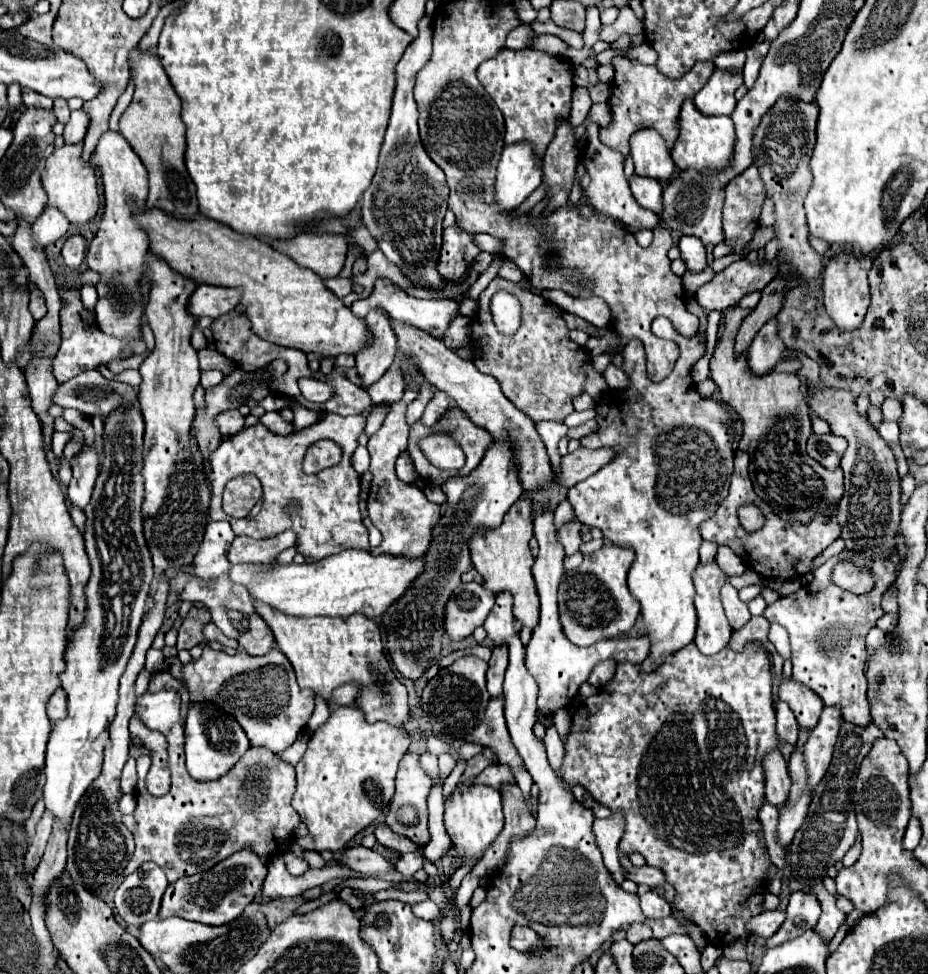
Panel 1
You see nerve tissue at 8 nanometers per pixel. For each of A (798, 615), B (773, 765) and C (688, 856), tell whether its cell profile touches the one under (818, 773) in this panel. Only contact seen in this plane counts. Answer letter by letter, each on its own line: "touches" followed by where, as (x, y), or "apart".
A: touches (840, 710)
B: apart
C: apart

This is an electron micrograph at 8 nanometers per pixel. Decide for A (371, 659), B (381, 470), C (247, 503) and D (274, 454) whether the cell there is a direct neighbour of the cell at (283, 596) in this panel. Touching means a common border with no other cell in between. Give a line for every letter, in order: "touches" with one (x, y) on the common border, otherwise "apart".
A: touches (311, 616)
B: touches (395, 555)
C: apart
D: touches (343, 551)

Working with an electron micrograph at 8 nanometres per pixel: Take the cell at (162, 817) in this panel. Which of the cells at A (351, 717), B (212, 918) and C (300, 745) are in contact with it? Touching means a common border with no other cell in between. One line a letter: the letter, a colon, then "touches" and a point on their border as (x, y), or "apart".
A: touches (292, 797)
B: touches (221, 861)
C: touches (286, 761)

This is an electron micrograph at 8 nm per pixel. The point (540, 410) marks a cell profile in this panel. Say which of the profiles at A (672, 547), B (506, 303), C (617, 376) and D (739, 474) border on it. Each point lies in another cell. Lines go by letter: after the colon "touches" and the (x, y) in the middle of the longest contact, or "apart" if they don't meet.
A: touches (602, 395)
B: touches (493, 318)
C: touches (606, 381)
D: apart

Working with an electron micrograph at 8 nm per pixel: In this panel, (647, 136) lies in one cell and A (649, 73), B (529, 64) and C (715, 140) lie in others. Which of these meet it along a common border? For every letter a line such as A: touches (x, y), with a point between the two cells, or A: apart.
A: touches (643, 128)
B: apart
C: touches (672, 159)

